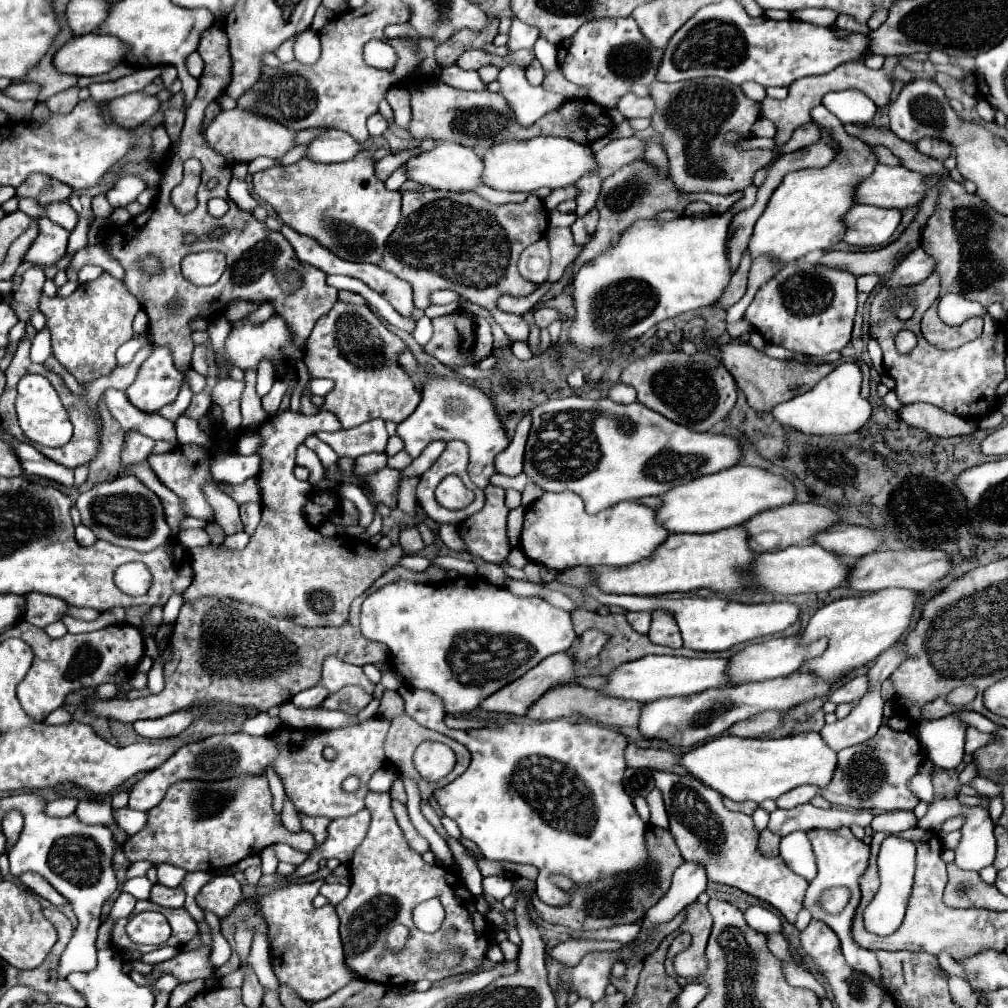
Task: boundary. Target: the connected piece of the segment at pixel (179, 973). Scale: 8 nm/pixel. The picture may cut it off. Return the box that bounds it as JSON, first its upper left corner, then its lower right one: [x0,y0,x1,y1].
[147,922,215,982]

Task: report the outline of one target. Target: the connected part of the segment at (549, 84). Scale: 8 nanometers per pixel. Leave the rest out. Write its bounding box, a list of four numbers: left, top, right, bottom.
[543,68,581,98]

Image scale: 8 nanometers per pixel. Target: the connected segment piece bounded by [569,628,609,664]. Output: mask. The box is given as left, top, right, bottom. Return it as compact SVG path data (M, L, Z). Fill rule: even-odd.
M585 630L581 636L579 636L579 642L575 646L569 648L569 654L575 656L577 664L585 664L587 658L591 656L597 656L601 652L601 648L605 646L605 642L609 640L609 636L601 630Z

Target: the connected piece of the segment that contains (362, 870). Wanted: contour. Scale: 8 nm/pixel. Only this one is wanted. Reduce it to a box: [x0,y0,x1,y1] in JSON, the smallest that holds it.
[337,792,489,986]

